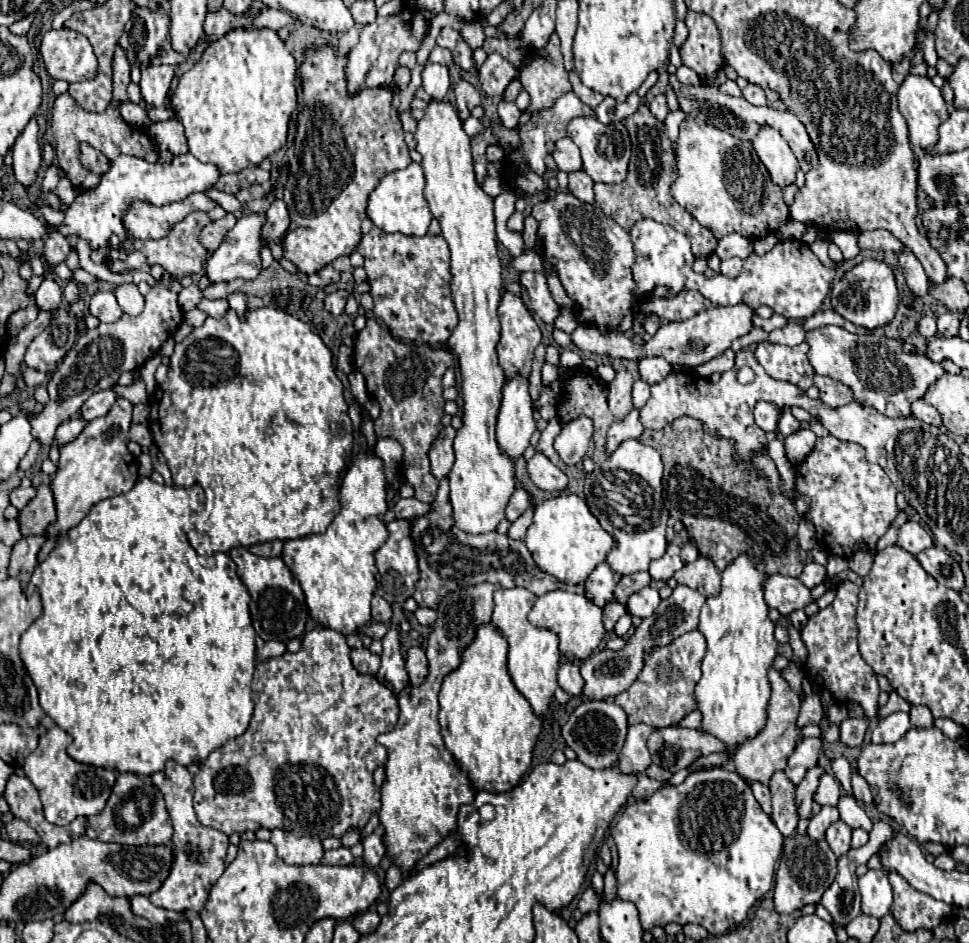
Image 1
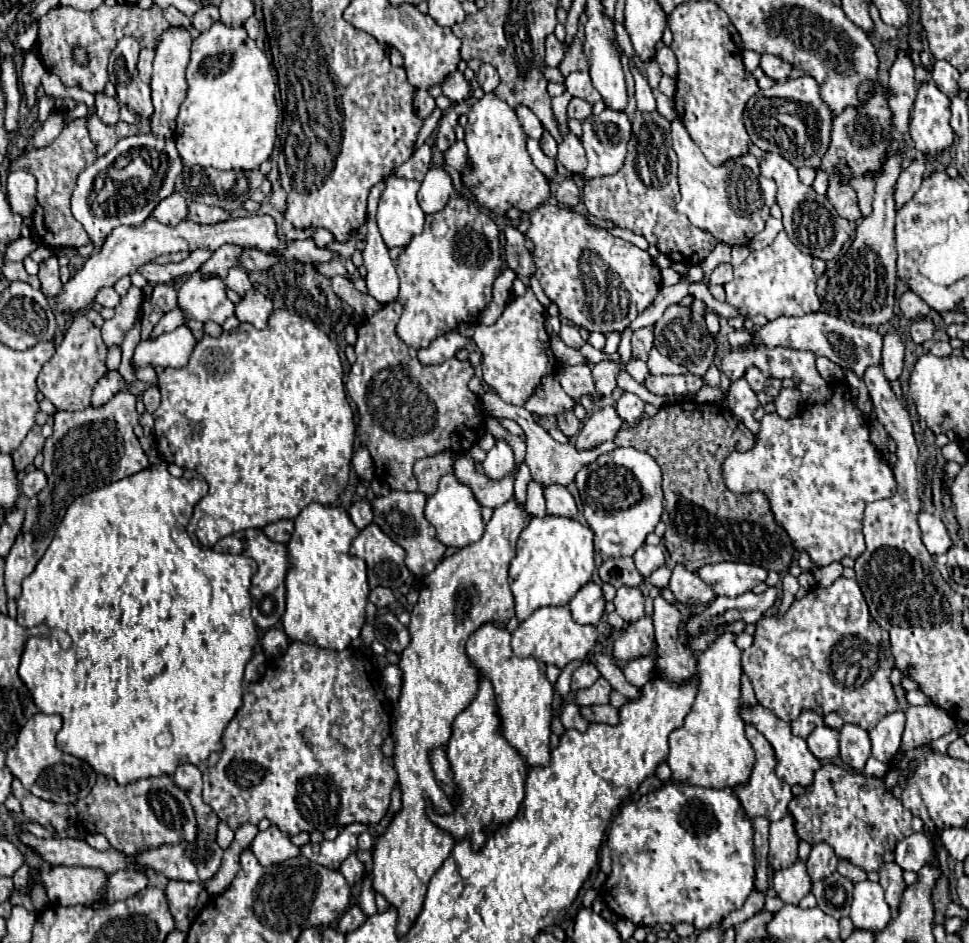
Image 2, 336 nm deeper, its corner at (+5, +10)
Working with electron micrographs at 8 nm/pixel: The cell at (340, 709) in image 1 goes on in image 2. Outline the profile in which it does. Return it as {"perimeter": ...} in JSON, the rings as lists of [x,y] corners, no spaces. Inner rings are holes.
{"perimeter":[[[301,642],[289,644],[287,652],[269,664],[265,676],[259,682],[251,682],[245,686],[243,692],[243,706],[237,710],[235,718],[227,724],[223,732],[223,750],[217,754],[213,752],[207,760],[207,770],[203,774],[203,798],[205,802],[215,810],[219,820],[227,822],[231,830],[237,830],[241,824],[259,824],[259,820],[269,818],[271,824],[275,824],[283,834],[299,834],[299,832],[325,832],[333,826],[343,828],[353,822],[363,822],[375,826],[383,814],[387,812],[389,800],[391,800],[391,790],[397,782],[397,772],[393,768],[393,758],[385,758],[381,752],[383,740],[389,736],[389,700],[383,694],[379,686],[379,670],[371,664],[371,660],[357,648],[345,648],[341,652],[337,650],[325,650],[317,646],[307,646]]]}

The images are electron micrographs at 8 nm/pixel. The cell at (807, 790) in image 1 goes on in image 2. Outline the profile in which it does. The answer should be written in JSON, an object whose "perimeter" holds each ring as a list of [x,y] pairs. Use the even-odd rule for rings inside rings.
{"perimeter":[[[785,816],[779,822],[773,822],[769,828],[769,856],[767,856],[771,870],[789,868],[791,864],[795,864],[797,844],[799,844],[799,838],[795,834],[791,816]]]}

